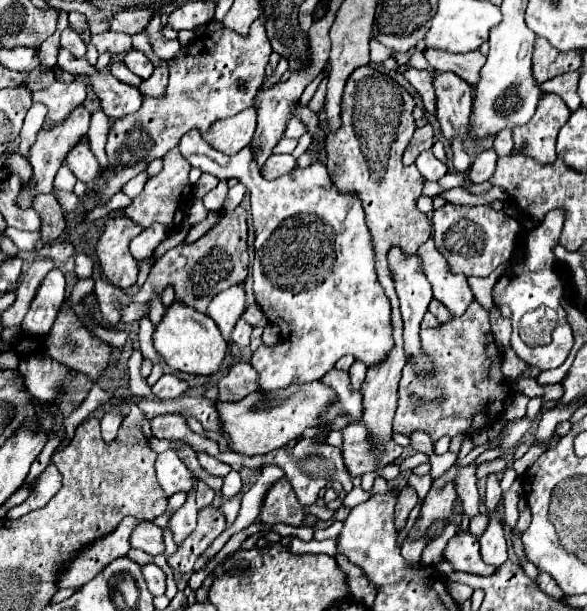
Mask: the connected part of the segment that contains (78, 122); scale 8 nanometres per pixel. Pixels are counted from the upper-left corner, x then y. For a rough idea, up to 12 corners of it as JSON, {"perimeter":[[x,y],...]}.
{"perimeter":[[84,107],[62,125],[40,131],[30,155],[32,177],[18,207],[32,207],[52,193],[56,171],[68,151],[88,133]]}

